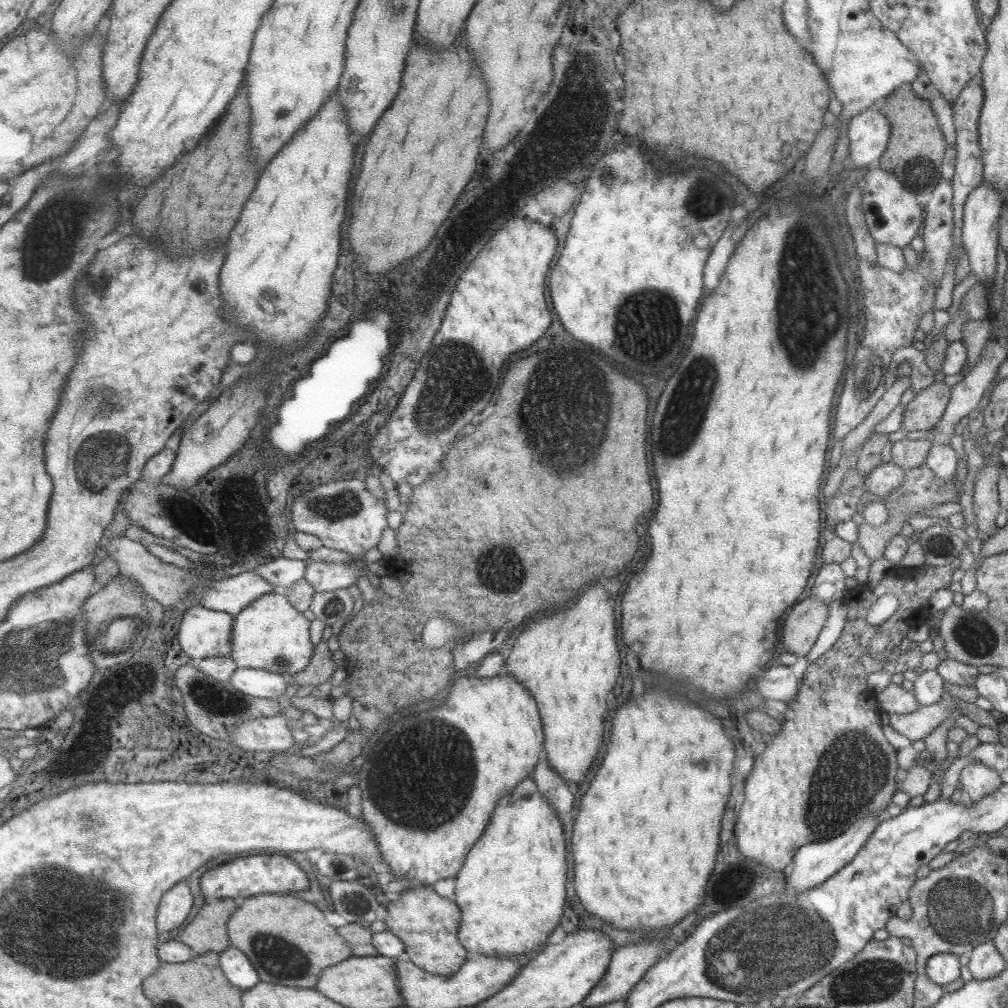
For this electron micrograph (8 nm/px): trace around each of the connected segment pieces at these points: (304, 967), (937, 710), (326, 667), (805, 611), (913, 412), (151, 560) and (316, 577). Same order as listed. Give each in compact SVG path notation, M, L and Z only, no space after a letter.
M261 894L242 900L239 910L229 920L228 934L233 946L244 951L250 959L253 958L253 964L257 966L257 970L265 982L293 988L316 988L315 980L319 980L319 976L321 976L321 972L325 972L325 968L329 968L333 964L340 964L353 956L349 942L339 935L338 928L327 922L325 914L315 904L295 898L295 896L287 896L287 894L285 896Z
M944 691L941 703L928 708L920 707L918 711L909 714L888 713L888 724L897 734L906 736L909 740L923 740L945 718L948 718L951 705L947 704L947 701L950 701L950 696Z
M322 642L316 646L316 653L307 668L300 673L288 676L288 682L291 685L296 684L298 688L323 684L335 674L339 665L343 664L335 662L333 652L329 650L329 644Z
M811 596L789 608L779 628L780 650L805 656L817 640L825 619L829 614L829 604Z
M933 382L923 387L904 406L901 430L927 431L935 427L943 415L950 397L950 386L943 382Z
M124 535L107 542L105 547L109 556L117 562L119 572L141 584L146 592L161 604L166 613L173 604L181 602L183 598L188 598L188 596L194 596L200 600L201 605L209 610L220 610L236 615L264 594L279 592L270 582L252 570L233 576L233 578L211 582L199 574L187 572L187 570L160 560L148 550L147 541L135 542Z
M313 562L307 565L306 579L315 587L316 592L349 588L351 584L359 585L361 578L372 573L351 567L347 563Z

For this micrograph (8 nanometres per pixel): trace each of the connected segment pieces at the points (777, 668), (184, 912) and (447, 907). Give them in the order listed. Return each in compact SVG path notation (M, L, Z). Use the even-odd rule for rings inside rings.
M774 661L770 663L757 680L757 690L763 699L791 702L797 693L800 679L795 677L790 667Z
M181 882L165 894L158 910L158 930L167 933L169 930L183 927L195 906L195 898L187 882Z
M412 885L401 898L387 906L385 923L406 945L410 960L433 975L453 976L468 962L468 950L460 940L462 911L457 902L443 898L433 886Z

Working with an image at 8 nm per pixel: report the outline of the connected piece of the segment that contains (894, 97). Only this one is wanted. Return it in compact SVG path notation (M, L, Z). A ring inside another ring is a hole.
M909 83L897 85L882 101L875 104L877 110L887 119L890 128L889 140L886 149L878 158L876 165L889 171L901 184L914 195L931 192L934 186L941 180L939 168L946 144L941 132L941 119L932 111L929 101L917 96Z

